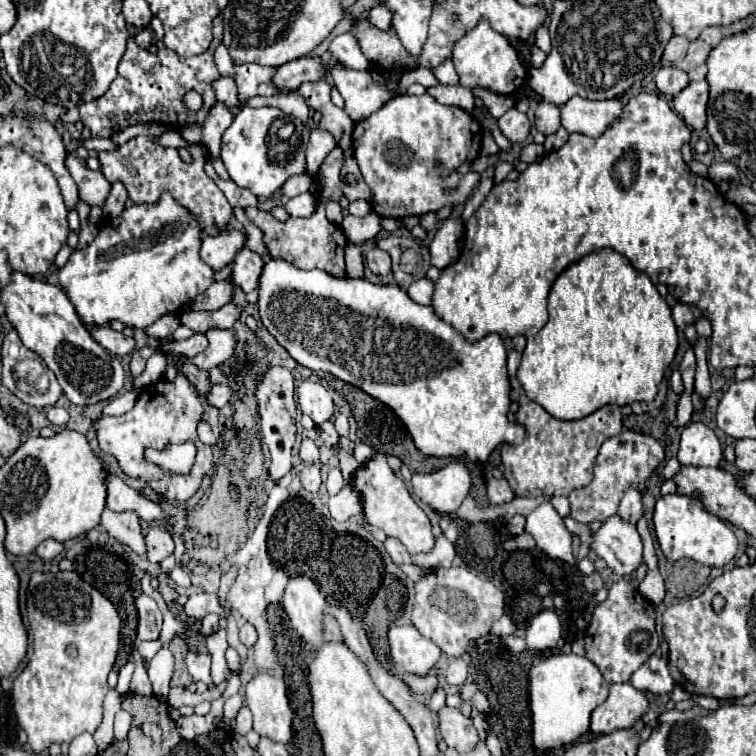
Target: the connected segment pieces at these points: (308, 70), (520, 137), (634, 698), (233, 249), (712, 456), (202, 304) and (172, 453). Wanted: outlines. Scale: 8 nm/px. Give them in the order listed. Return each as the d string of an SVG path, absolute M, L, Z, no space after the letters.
M298 58L294 62L286 62L280 68L276 68L272 76L272 84L280 92L292 92L298 90L298 86L304 80L320 80L322 78L322 66L318 58Z
M510 108L504 116L498 118L498 126L502 134L512 142L512 144L522 144L528 134L530 134L530 122L528 116L518 112L516 108Z
M630 682L612 684L610 696L592 712L590 730L594 734L610 734L620 728L632 728L638 718L648 712L648 698Z
M226 228L214 236L204 236L200 254L208 266L220 270L226 264L230 264L244 246L246 246L246 232L236 228Z
M690 422L684 426L680 436L678 460L682 466L712 466L724 468L724 452L718 436L704 422Z
M232 280L214 282L214 286L210 286L210 290L206 290L206 294L200 294L200 296L198 296L194 302L190 302L190 306L186 306L186 308L188 308L188 310L200 310L200 312L220 310L224 304L232 302L234 290L236 290L236 284L234 284Z
M182 444L182 446L168 446L166 450L146 450L146 458L166 470L174 470L178 474L184 474L190 470L194 462L194 444Z

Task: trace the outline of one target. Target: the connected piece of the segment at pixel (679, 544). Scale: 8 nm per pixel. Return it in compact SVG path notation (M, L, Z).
M668 494L658 498L654 508L654 530L660 544L660 550L668 560L680 560L680 558L692 558L704 566L718 566L732 562L738 550L738 540L726 522L722 522L718 516L708 514L706 510L698 508L696 498L688 498L682 494Z

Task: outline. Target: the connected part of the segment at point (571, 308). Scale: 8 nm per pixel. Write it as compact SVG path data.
M602 250L568 266L550 290L548 312L550 318L546 326L538 334L528 336L516 374L530 400L538 402L558 420L580 420L606 404L624 406L654 400L666 368L674 360L678 332L670 306L650 278L638 272L626 256L614 250Z

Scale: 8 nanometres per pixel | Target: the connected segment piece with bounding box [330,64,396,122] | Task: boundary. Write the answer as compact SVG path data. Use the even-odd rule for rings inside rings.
M332 66L330 76L334 80L334 86L344 98L344 112L354 120L368 118L378 108L382 108L384 102L390 100L390 88L394 88L394 82L386 82L382 86L374 84L368 72L356 72L346 70L344 66Z

